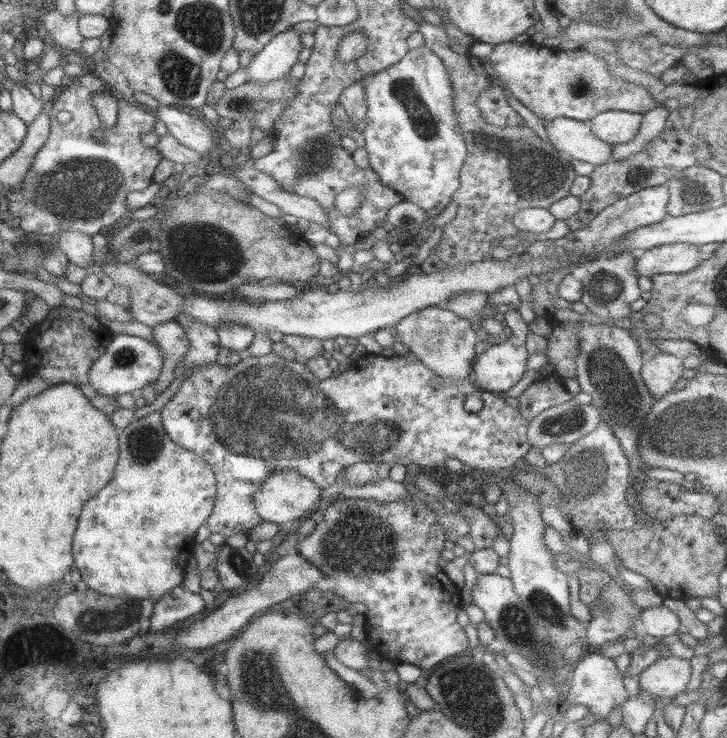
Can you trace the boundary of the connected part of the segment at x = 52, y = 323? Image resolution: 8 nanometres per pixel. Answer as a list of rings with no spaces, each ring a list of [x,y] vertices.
[[[54,307],[46,319],[34,323],[31,332],[25,336],[24,360],[26,374],[41,377],[49,387],[60,384],[72,384],[78,387],[92,406],[110,416],[120,409],[120,404],[113,397],[97,393],[89,384],[89,373],[94,362],[105,353],[113,338],[112,332],[96,318],[86,314],[82,309],[73,310],[65,307]]]

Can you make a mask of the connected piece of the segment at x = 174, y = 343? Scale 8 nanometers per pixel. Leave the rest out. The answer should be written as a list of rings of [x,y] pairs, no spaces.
[[[176,321],[154,326],[152,336],[163,354],[163,368],[154,388],[154,392],[158,396],[175,378],[175,369],[189,350],[189,341],[185,331]]]

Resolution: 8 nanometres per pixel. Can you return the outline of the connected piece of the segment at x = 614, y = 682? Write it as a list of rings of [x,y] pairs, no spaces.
[[[586,650],[583,657],[579,658],[568,676],[570,690],[564,695],[566,705],[584,705],[590,713],[596,715],[596,721],[606,720],[606,716],[613,708],[626,703],[629,695],[623,684],[623,674],[616,666],[614,659],[610,659],[602,652]]]

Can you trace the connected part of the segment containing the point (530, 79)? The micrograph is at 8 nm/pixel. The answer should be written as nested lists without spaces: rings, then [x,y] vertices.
[[[508,41],[496,44],[488,61],[496,70],[498,80],[504,82],[512,96],[545,124],[560,118],[589,122],[610,110],[644,115],[660,106],[645,87],[612,77],[606,61],[584,47],[564,51],[531,41]]]

